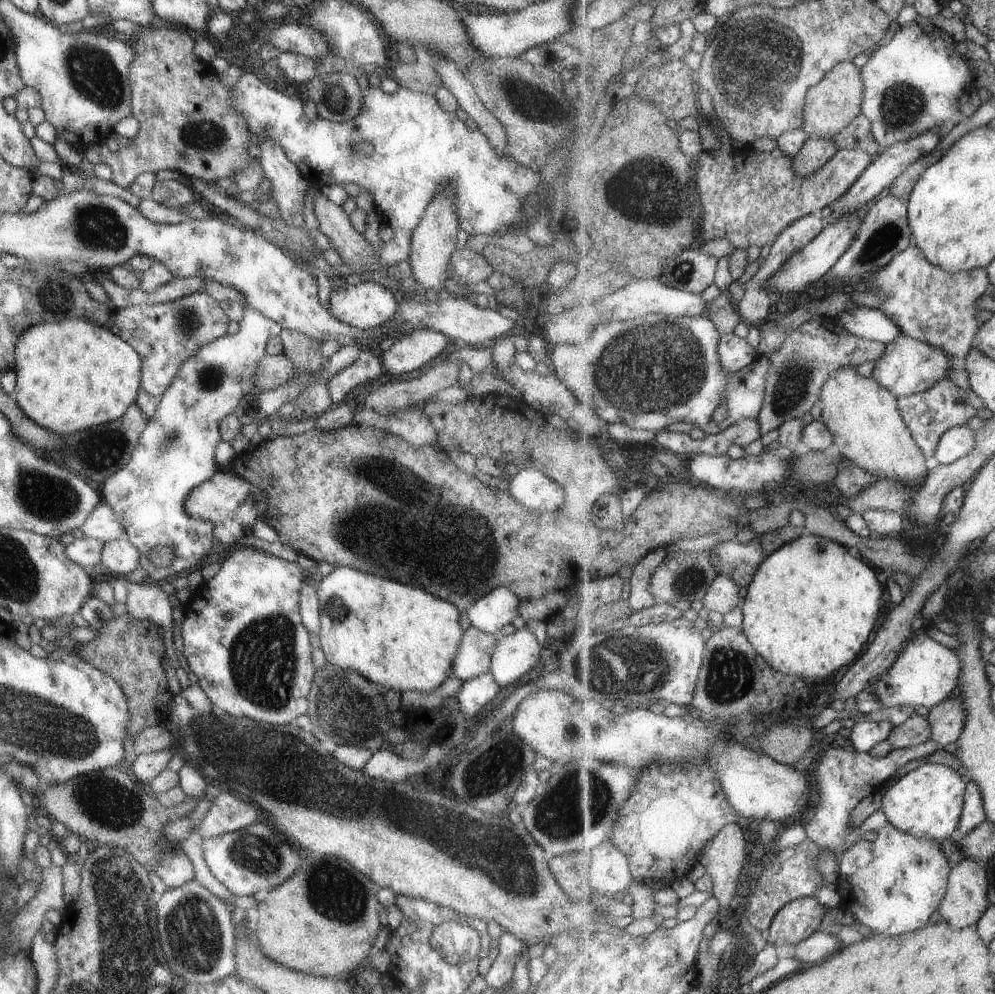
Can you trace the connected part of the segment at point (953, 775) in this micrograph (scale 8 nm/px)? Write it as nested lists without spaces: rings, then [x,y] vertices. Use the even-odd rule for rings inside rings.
[[[924,763],[922,766],[909,771],[896,783],[890,783],[886,793],[882,798],[882,811],[888,819],[903,832],[911,833],[913,836],[922,839],[935,839],[944,843],[955,837],[960,826],[961,815],[964,814],[964,804],[966,803],[966,790],[968,781],[953,768],[939,763]]]

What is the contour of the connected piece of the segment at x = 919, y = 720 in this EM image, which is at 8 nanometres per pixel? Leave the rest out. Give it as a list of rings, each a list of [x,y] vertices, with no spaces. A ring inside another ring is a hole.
[[[916,713],[904,723],[893,727],[888,741],[895,749],[916,747],[932,739],[932,726],[928,718]]]

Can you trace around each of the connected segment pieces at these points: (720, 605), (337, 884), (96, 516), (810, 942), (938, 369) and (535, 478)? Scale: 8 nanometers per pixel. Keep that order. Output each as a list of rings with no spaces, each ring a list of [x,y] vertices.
[[[718,575],[707,591],[703,605],[708,610],[719,612],[722,615],[727,614],[739,604],[741,592],[741,586],[736,580],[725,575]]]
[[[307,852],[301,866],[281,884],[259,896],[257,922],[250,937],[273,962],[295,972],[333,978],[365,963],[382,923],[382,907],[376,899],[379,887],[344,860]]]
[[[100,502],[85,517],[79,530],[83,537],[97,539],[104,543],[126,536],[125,527],[120,523],[118,516],[114,515],[114,512],[103,502]]]
[[[817,931],[795,946],[794,957],[805,962],[821,964],[829,960],[833,954],[837,954],[841,948],[843,948],[843,942],[835,935]]]
[[[901,333],[899,338],[887,344],[883,358],[875,362],[873,378],[891,389],[901,399],[928,391],[940,381],[949,379],[951,368],[956,366],[956,361],[948,352],[945,352],[945,349]]]
[[[532,467],[521,469],[521,472],[511,476],[511,480],[507,479],[508,495],[529,510],[551,512],[563,504],[563,489]]]

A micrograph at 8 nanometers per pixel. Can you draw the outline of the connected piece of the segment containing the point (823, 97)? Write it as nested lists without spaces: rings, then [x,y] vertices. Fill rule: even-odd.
[[[852,61],[839,63],[819,83],[808,90],[808,104],[804,112],[804,127],[809,137],[831,139],[845,132],[850,124],[862,114],[866,84],[862,70]]]

